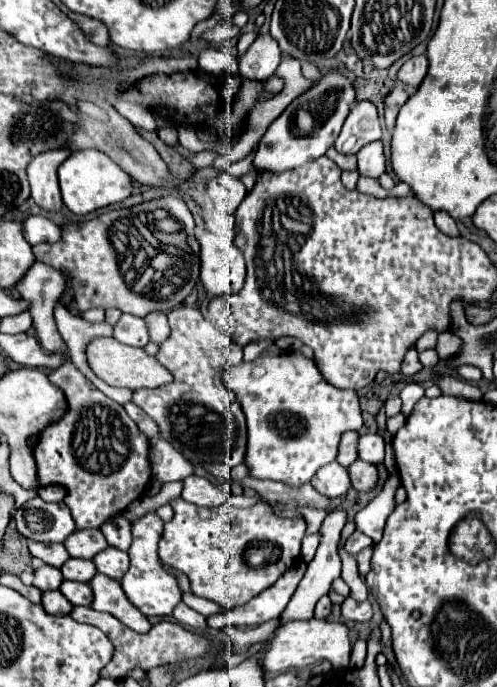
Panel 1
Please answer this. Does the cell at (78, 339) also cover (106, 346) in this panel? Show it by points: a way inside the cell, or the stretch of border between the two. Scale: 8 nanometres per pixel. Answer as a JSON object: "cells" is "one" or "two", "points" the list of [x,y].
{"cells":"two","points":[[113,336],[101,337],[90,342],[86,350],[88,364],[93,373],[99,379],[105,381],[107,385],[130,389],[133,392]]}

